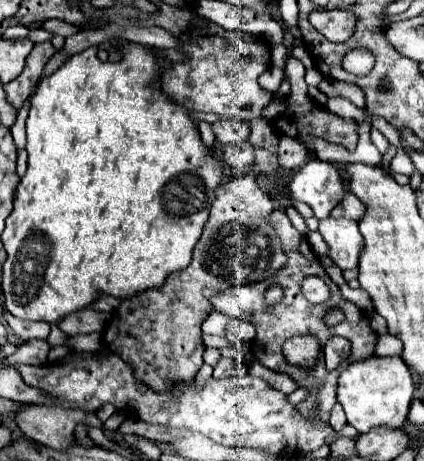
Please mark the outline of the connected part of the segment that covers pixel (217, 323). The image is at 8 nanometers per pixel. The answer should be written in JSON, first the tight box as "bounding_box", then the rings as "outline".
{"bounding_box":[201,312,231,336],"outline":[[[211,312],[207,316],[207,320],[203,322],[201,330],[203,334],[217,334],[217,336],[223,336],[225,334],[225,324],[229,322],[231,318],[227,318],[225,314],[219,314],[219,312]]]}

